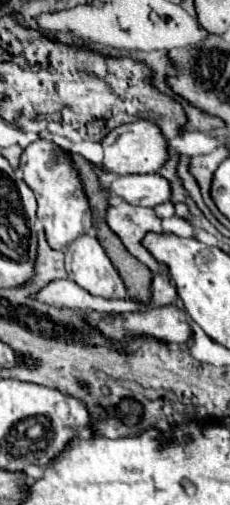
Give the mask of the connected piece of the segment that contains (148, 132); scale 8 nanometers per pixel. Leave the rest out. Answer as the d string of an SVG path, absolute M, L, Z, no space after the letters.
M135 121L135 123L129 123L129 125L117 127L101 143L103 143L103 149L105 149L105 159L103 159L105 169L119 173L119 175L155 173L169 159L167 139L153 121Z

